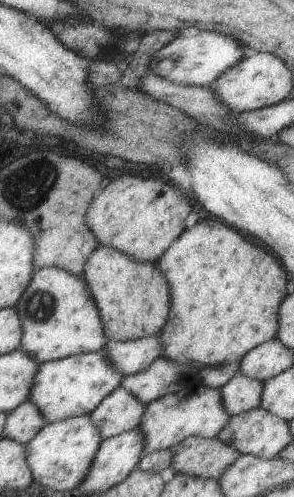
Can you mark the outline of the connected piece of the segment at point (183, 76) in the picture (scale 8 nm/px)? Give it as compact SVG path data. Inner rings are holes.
M200 31L193 37L175 37L150 56L147 66L153 74L168 81L185 86L207 87L219 74L244 58L244 48L236 38L215 31Z

